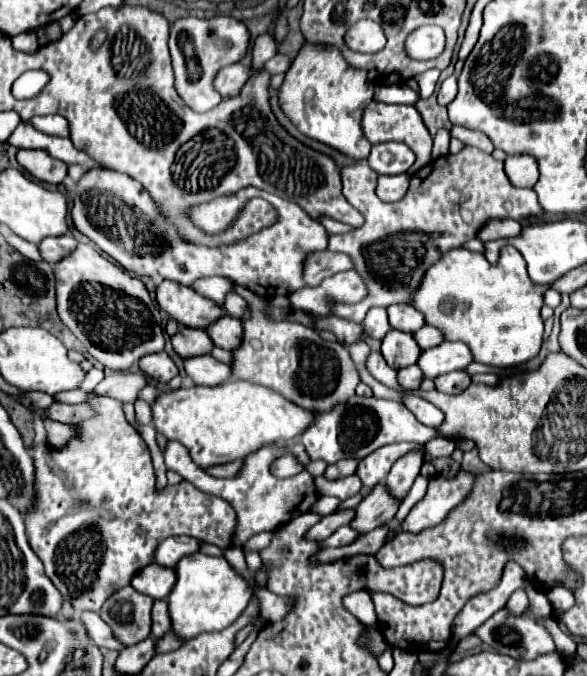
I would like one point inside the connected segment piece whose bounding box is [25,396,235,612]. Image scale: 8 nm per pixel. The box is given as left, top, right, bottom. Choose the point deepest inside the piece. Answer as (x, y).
(100, 518)

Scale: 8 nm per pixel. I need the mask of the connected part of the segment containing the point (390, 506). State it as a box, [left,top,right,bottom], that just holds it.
[351,484,399,534]

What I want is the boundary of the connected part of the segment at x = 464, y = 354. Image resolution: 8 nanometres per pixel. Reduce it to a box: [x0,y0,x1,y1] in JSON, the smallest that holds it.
[419,342,471,378]

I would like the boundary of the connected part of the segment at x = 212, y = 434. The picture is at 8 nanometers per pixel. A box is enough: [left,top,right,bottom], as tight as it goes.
[153,380,311,468]

